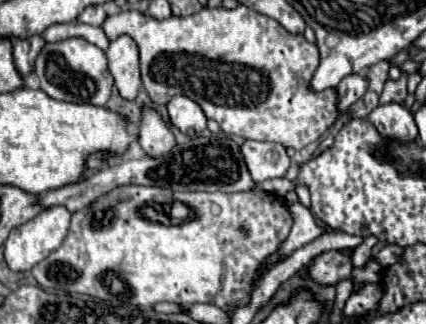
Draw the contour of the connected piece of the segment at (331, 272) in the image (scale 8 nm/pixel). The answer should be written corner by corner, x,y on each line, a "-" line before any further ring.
329,250
315,258
309,278
313,278
315,282
321,282
321,284
337,284
339,280
349,278
351,266
353,266
353,262
349,256
345,256
337,250

